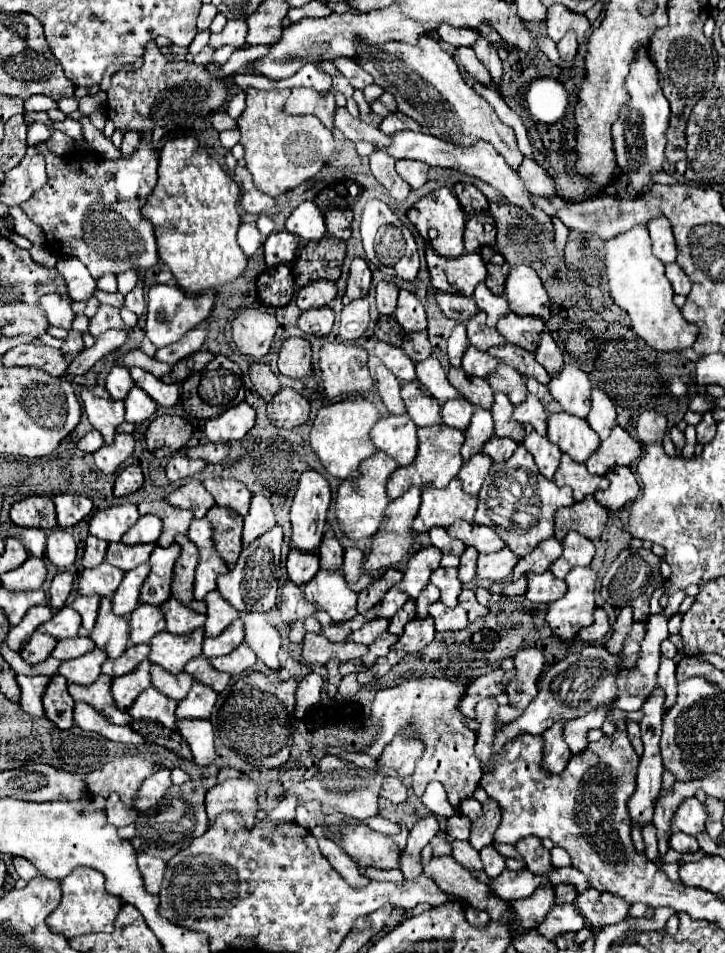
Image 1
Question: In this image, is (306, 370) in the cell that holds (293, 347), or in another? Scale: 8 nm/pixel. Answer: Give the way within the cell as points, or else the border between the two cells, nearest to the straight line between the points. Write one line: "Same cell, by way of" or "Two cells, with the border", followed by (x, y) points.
Same cell, by way of (298, 360)

